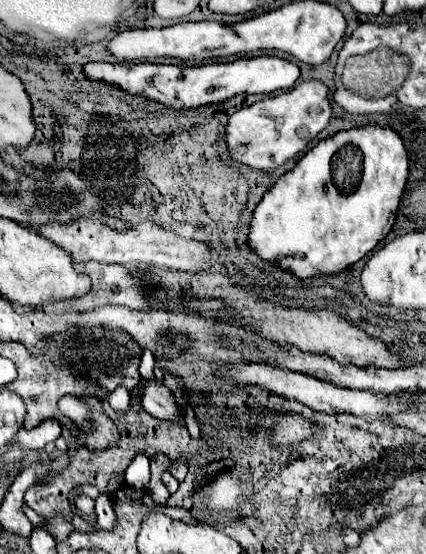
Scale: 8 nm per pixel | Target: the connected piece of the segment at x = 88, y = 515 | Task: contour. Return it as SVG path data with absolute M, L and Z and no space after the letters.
M80 495L80 497L74 499L74 507L80 511L80 517L82 517L86 523L90 523L90 525L96 523L94 499L90 499L90 497L86 497L86 495Z

